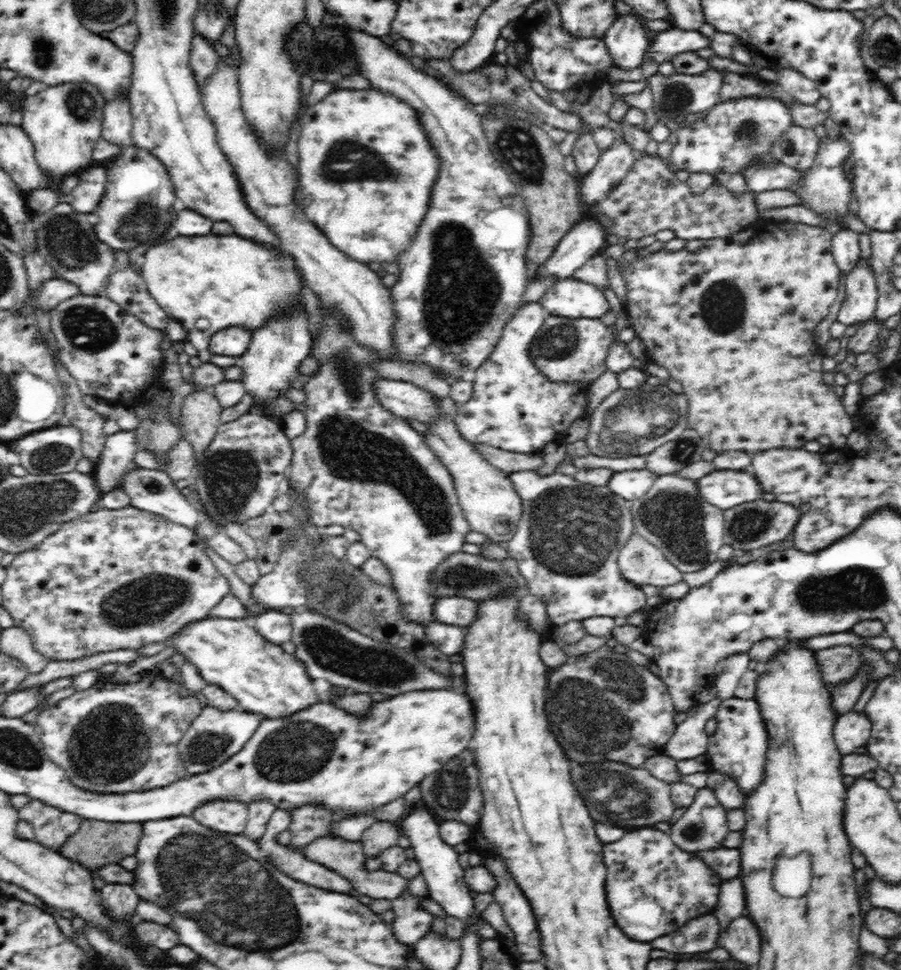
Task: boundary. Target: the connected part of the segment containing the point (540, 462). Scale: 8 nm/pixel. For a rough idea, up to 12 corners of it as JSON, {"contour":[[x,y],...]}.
{"contour":[[472,444],[506,475],[544,466],[540,454]]}

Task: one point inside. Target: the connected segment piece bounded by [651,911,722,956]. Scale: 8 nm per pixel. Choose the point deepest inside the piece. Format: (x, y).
(700, 934)

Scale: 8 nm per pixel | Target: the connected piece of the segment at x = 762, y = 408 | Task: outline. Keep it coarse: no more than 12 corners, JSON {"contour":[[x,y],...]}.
{"contour":[[767,220],[622,271],[716,454],[846,449],[812,335],[833,235]]}

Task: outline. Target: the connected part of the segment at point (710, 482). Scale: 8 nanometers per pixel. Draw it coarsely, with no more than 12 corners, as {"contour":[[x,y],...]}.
{"contour":[[714,470],[700,495],[723,512],[758,500],[748,470]]}

